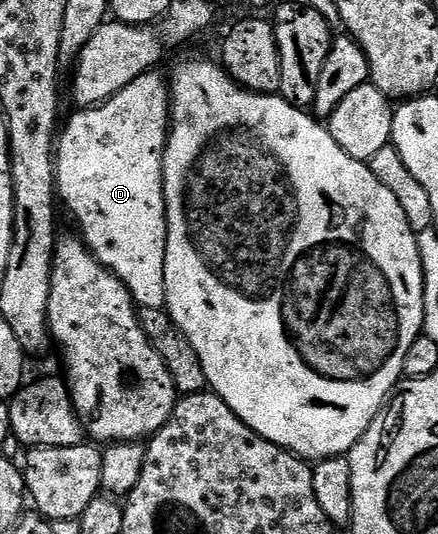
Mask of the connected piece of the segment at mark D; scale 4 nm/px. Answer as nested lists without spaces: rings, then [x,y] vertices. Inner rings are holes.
[[[151,72],[132,80],[128,88],[120,88],[116,96],[112,96],[101,106],[91,106],[86,109],[78,108],[73,111],[70,123],[63,125],[60,137],[56,142],[56,190],[66,201],[68,209],[74,213],[76,221],[82,225],[81,237],[96,257],[101,266],[112,271],[124,285],[130,289],[130,295],[142,310],[160,310],[165,307],[166,293],[164,292],[164,260],[166,259],[166,197],[164,196],[164,152],[166,140],[170,136],[170,87],[167,79],[161,78],[158,72]]]

